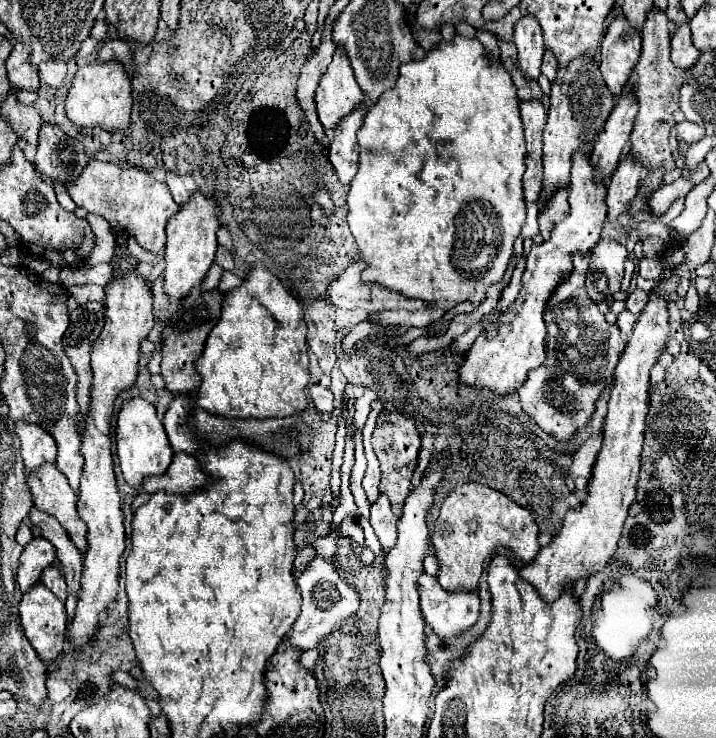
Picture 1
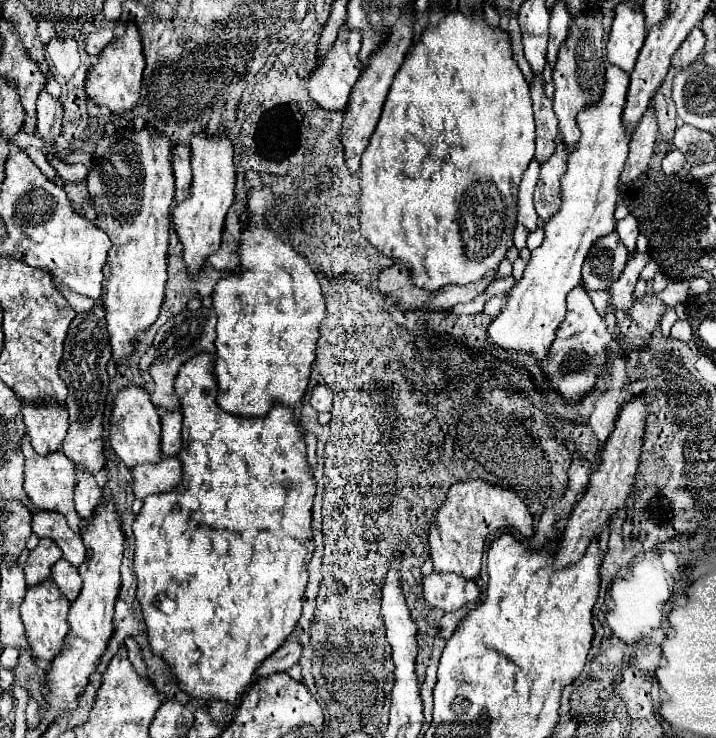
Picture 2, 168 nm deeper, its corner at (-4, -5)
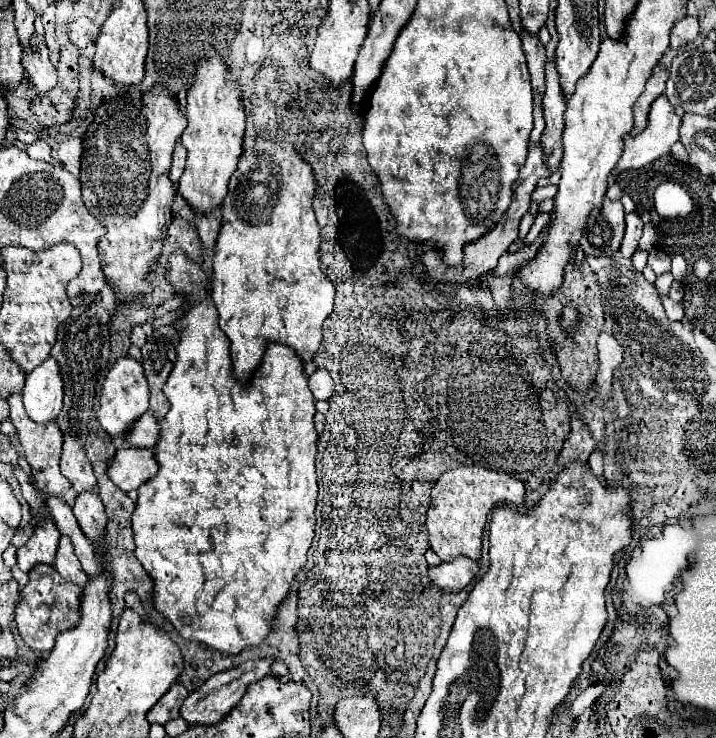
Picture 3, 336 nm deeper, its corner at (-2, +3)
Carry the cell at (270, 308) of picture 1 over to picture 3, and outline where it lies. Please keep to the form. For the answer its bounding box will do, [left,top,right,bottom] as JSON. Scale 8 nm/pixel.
[212,131,336,383]

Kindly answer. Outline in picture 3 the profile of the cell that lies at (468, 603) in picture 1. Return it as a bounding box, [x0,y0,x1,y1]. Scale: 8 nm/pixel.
[428,557,478,591]

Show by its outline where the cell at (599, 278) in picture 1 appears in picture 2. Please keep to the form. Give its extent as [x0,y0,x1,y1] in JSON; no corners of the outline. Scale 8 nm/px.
[584,231,628,291]

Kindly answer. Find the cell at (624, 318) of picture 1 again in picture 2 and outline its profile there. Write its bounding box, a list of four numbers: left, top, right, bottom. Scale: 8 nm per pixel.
[610,253,650,313]

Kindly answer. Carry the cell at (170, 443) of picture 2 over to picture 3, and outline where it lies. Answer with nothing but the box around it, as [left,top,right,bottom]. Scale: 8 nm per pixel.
[124,411,158,449]

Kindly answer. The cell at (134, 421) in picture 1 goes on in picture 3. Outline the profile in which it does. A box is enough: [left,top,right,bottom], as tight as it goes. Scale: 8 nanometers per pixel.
[96,357,150,437]

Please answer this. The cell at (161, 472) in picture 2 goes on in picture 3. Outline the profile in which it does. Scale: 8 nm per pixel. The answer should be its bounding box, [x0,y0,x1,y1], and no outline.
[108,447,158,493]

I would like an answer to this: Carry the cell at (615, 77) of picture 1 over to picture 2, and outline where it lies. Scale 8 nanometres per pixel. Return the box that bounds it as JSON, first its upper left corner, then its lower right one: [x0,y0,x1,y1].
[606,1,646,75]

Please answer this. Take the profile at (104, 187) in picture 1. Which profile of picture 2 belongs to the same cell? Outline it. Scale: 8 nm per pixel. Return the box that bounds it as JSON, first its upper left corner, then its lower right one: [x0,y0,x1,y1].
[48,157,90,183]

